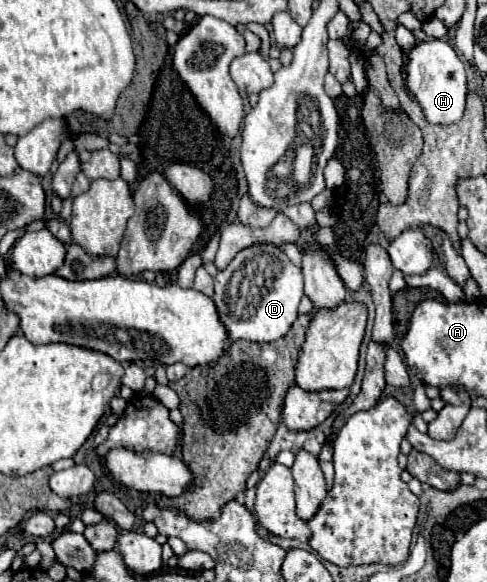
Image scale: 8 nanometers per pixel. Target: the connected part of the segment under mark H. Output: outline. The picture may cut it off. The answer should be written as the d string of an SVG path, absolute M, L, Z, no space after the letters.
M440 39L416 41L408 51L408 57L404 63L404 81L406 81L408 93L422 107L422 113L428 123L452 125L460 121L460 117L464 115L466 95L468 95L466 67L446 41L440 41Z

